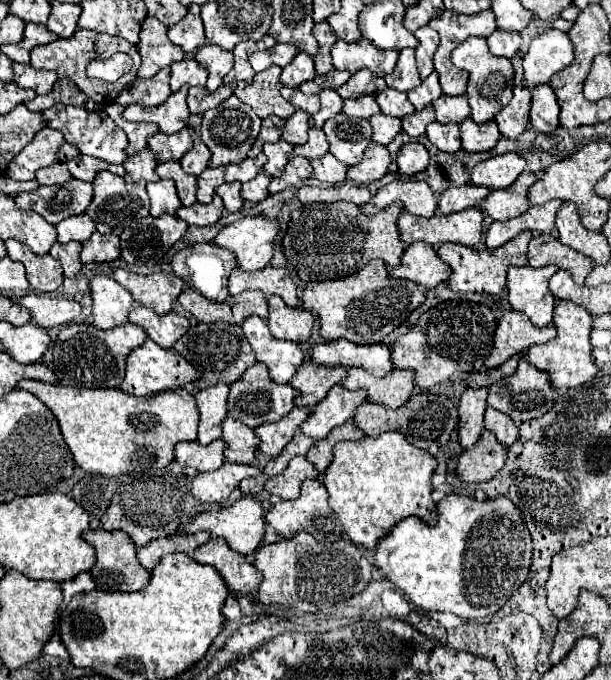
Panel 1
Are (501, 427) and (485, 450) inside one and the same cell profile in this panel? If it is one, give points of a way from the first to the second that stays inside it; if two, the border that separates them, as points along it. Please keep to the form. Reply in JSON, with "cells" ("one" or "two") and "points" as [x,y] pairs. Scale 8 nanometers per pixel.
{"cells":"two","points":[[485,430],[494,433],[496,439],[500,442],[500,445],[503,445],[507,450]]}

